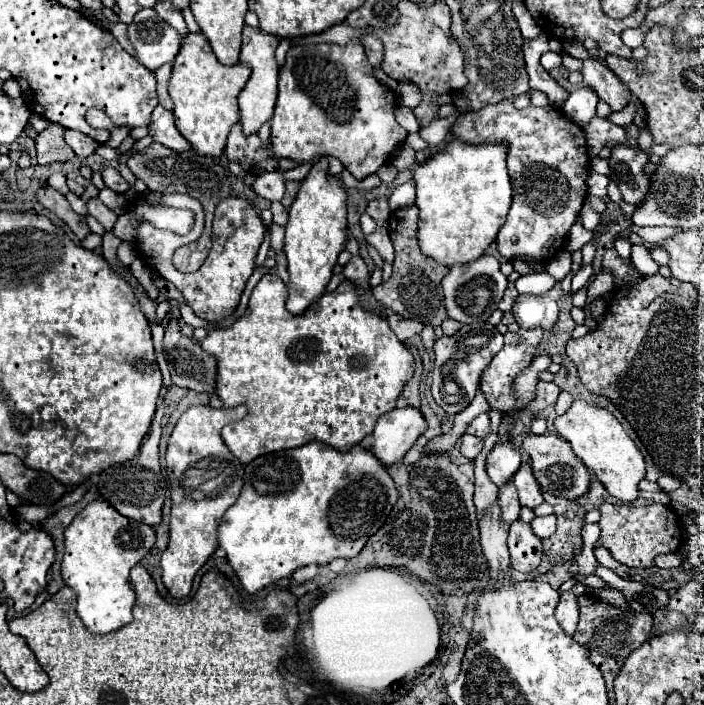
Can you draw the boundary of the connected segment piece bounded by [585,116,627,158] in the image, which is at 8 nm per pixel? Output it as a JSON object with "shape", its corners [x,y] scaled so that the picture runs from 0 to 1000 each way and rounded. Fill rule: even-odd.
{"shape":[[[845,165],[834,179],[831,179],[831,196],[834,196],[834,210],[842,224],[851,218],[851,207],[859,207],[862,201],[888,201],[888,182],[876,179],[862,170]]]}

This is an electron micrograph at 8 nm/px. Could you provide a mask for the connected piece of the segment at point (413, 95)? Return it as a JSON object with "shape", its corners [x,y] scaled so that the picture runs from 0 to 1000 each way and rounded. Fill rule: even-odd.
{"shape":[[[568,116],[565,130],[568,148],[584,155],[591,153],[599,142],[597,128],[587,118]]]}

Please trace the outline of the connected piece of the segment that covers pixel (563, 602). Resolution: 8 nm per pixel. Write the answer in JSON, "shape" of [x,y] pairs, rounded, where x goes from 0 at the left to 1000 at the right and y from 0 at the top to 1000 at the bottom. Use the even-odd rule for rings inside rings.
{"shape":[[[800,840],[791,857],[791,882],[803,894],[803,899],[814,902],[820,894],[822,882],[822,862],[820,862],[820,848],[814,840]]]}

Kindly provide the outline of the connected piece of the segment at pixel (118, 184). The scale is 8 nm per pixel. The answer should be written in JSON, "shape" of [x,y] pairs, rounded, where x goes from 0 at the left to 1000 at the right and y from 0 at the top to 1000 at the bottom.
{"shape":[[[152,235],[152,238],[146,241],[146,258],[149,258],[149,264],[158,267],[161,272],[178,272],[178,270],[183,270],[180,255],[169,247],[166,238],[158,238],[158,235]]]}

